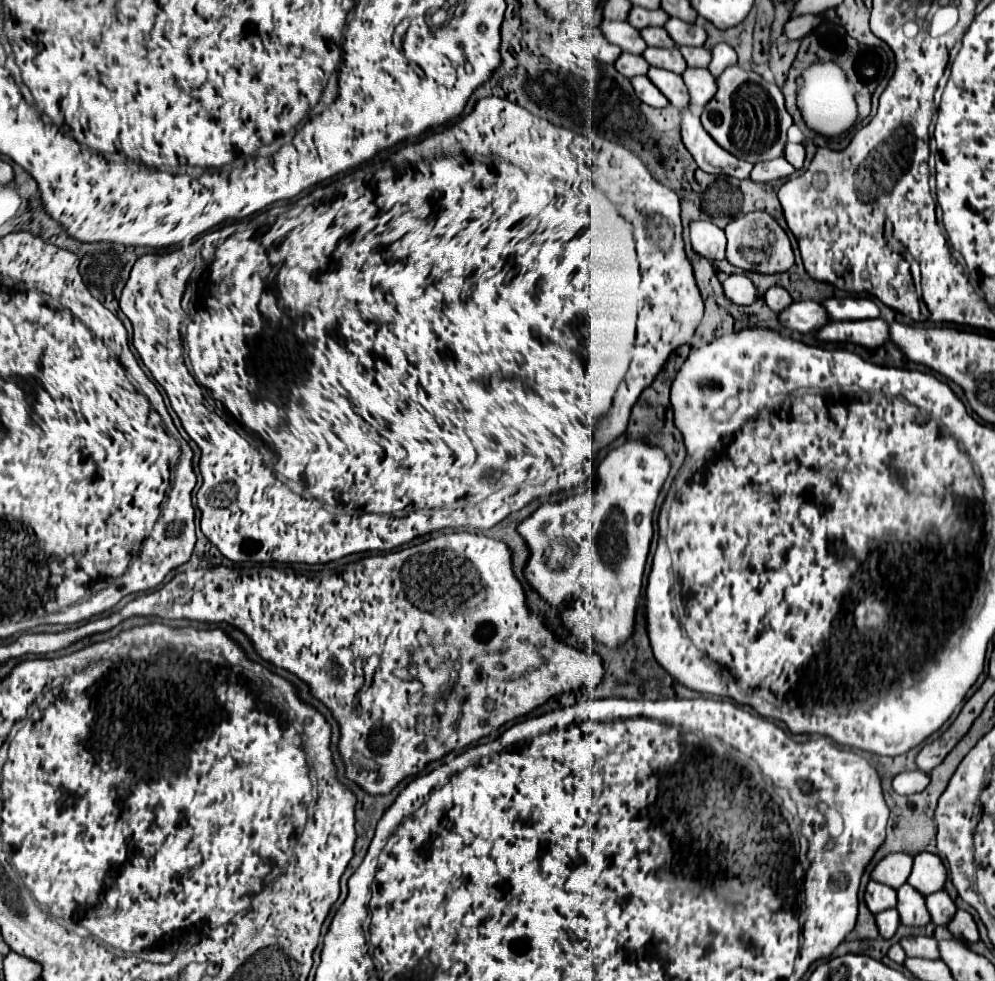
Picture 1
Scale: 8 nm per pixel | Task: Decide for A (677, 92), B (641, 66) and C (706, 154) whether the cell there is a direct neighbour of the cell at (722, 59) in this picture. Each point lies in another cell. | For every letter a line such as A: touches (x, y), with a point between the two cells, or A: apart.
A: apart
B: apart
C: apart

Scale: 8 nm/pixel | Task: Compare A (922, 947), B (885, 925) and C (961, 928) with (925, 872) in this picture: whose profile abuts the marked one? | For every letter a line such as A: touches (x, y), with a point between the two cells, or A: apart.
A: apart
B: apart
C: apart

